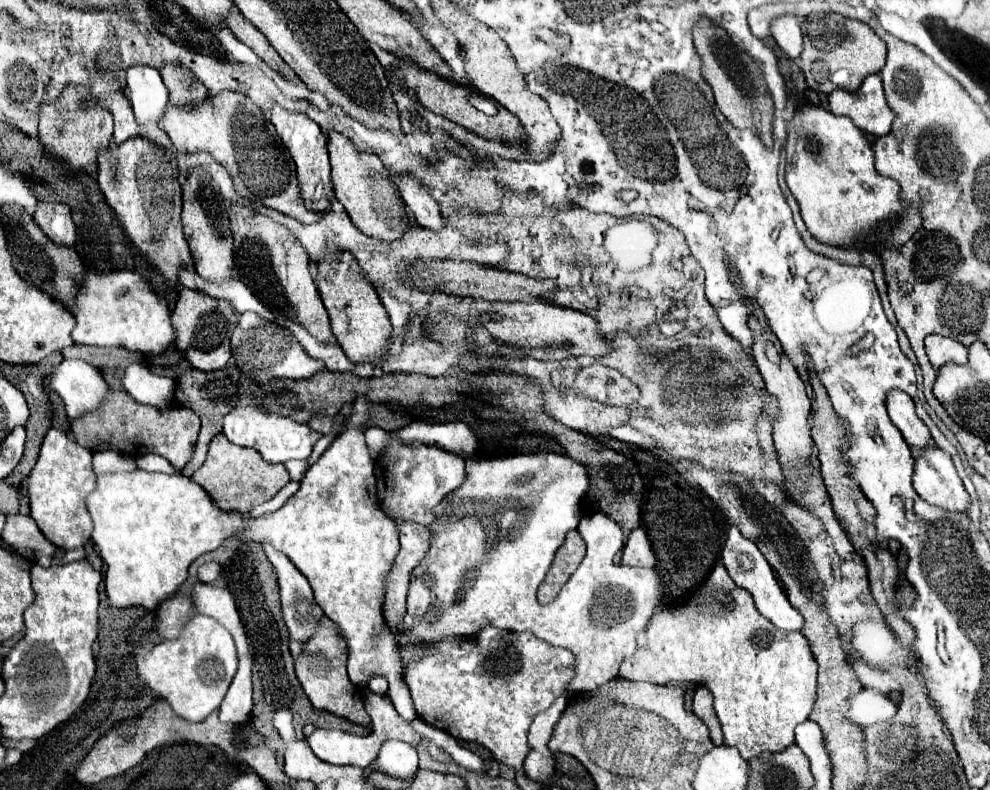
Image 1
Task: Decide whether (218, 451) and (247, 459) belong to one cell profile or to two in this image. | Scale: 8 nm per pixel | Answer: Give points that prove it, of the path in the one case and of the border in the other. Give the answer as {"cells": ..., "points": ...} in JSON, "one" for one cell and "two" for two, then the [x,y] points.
{"cells":"one","points":[[231,456]]}

